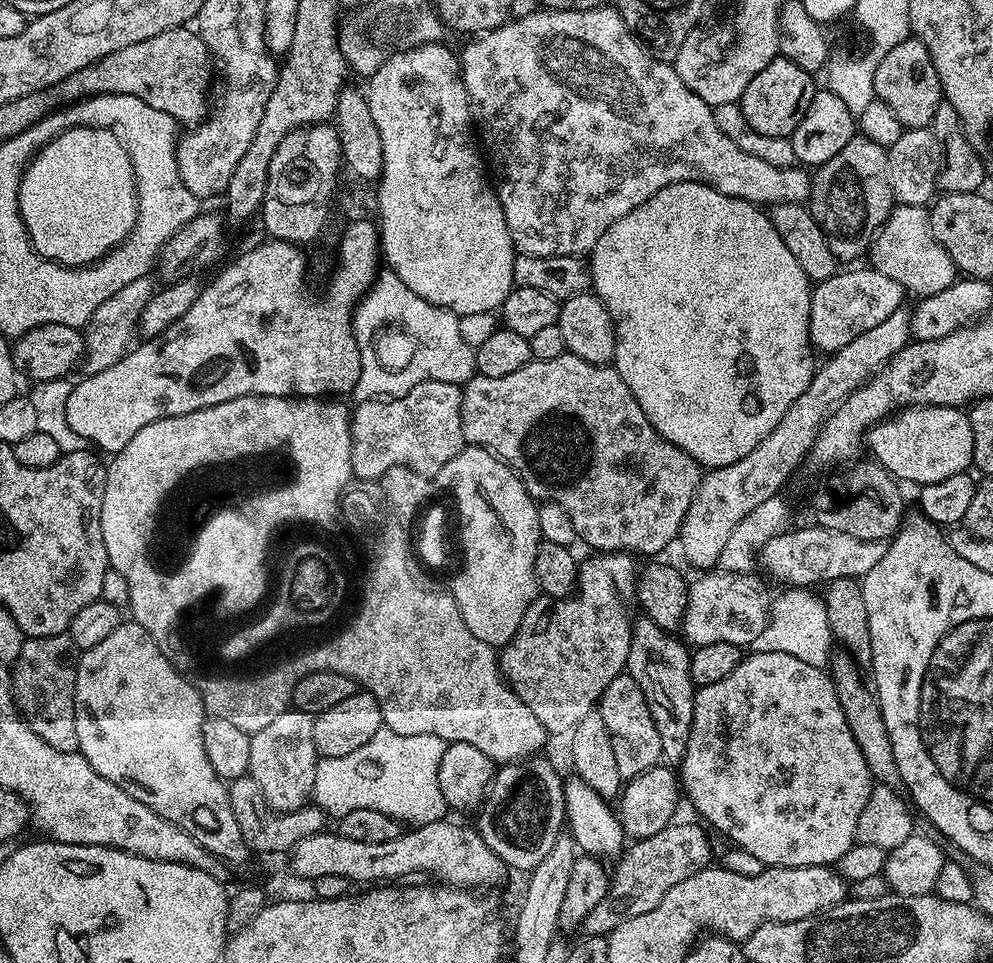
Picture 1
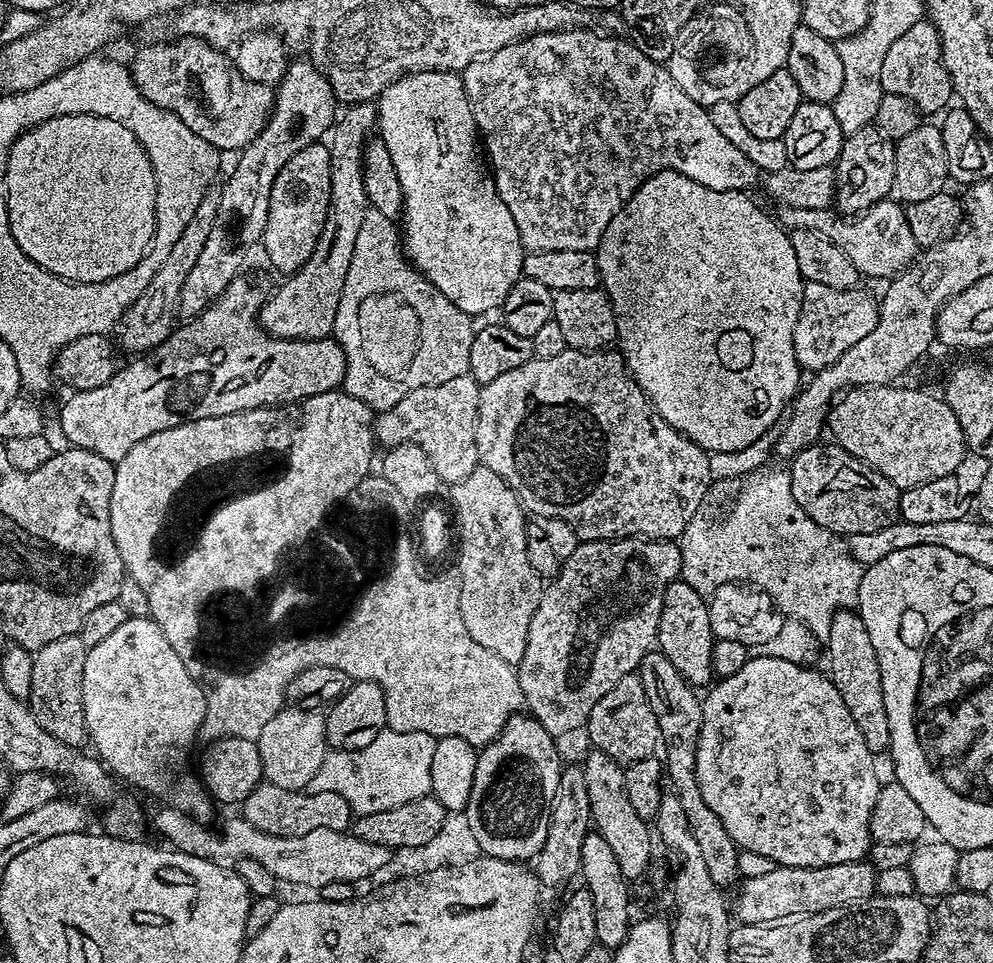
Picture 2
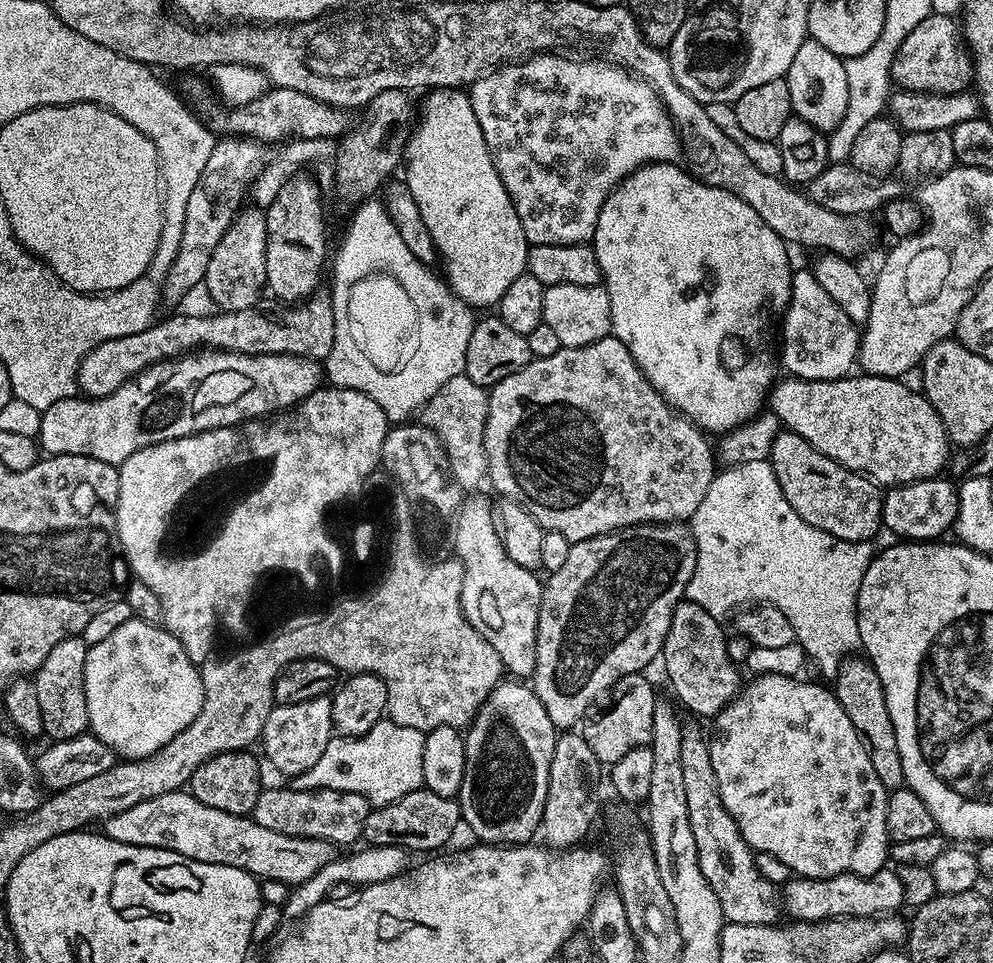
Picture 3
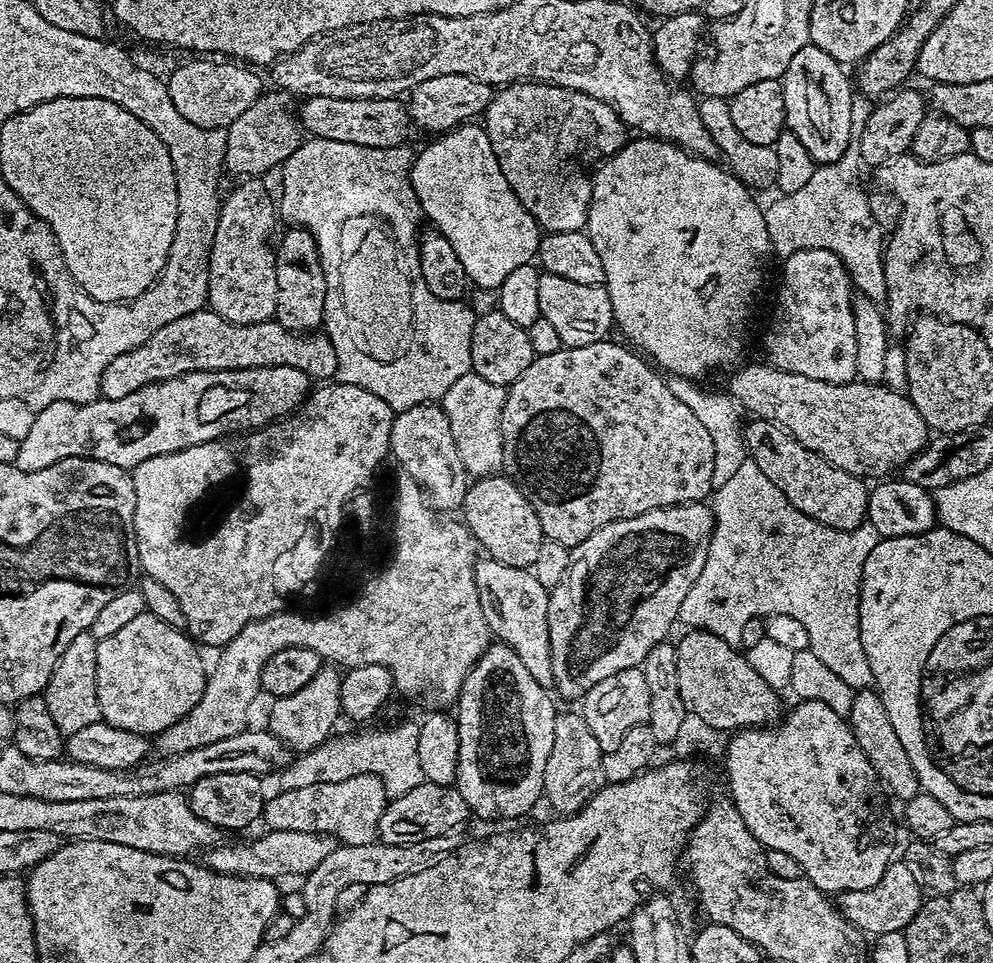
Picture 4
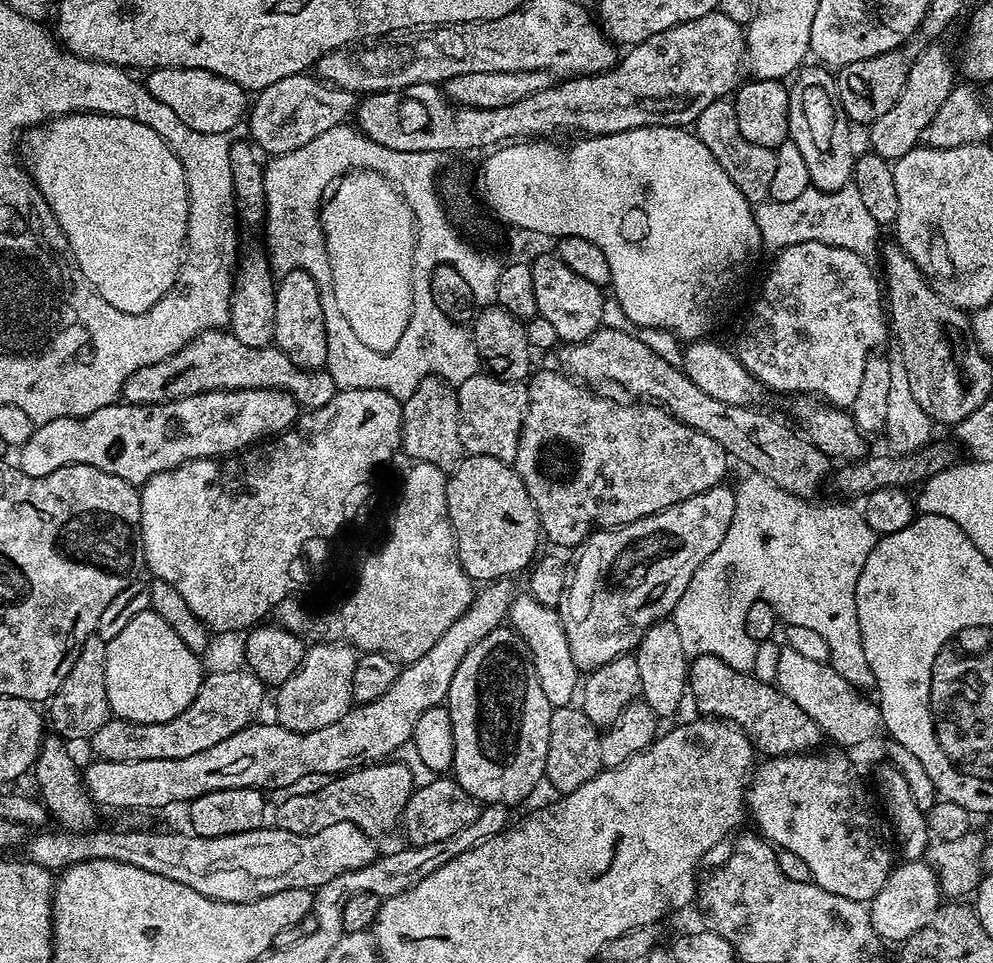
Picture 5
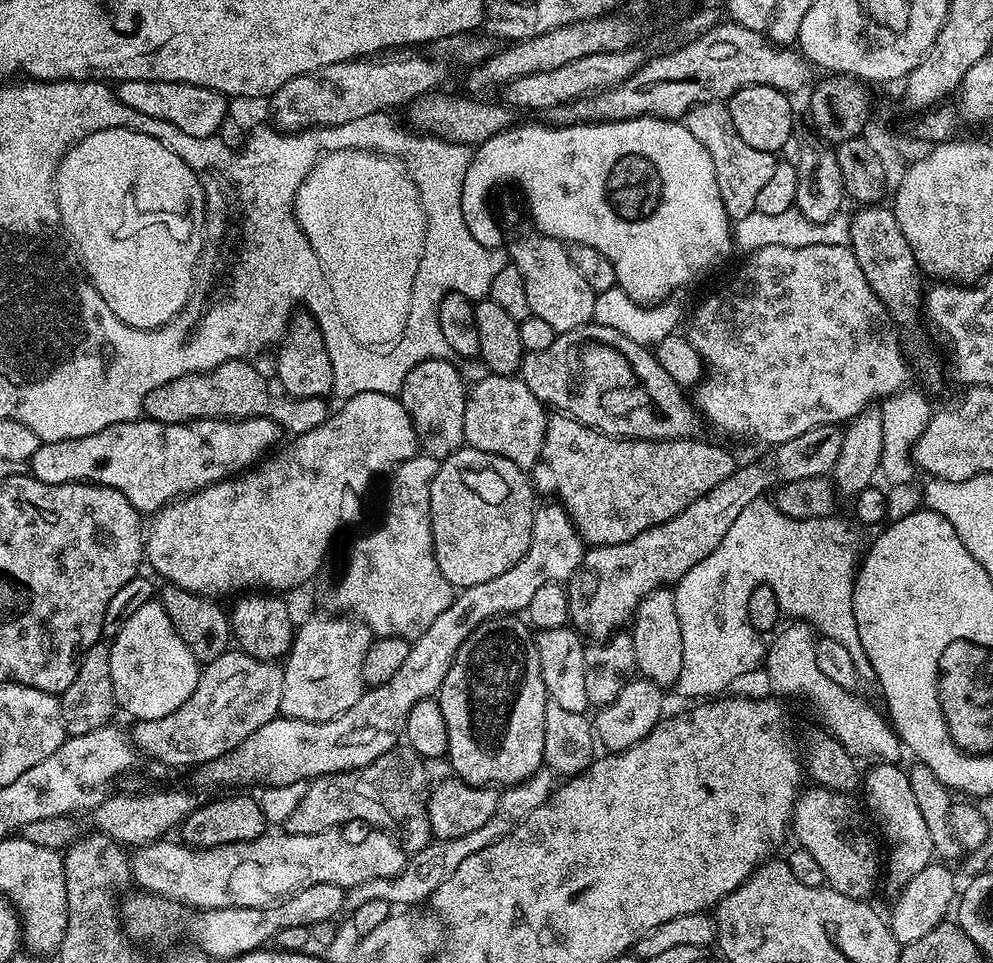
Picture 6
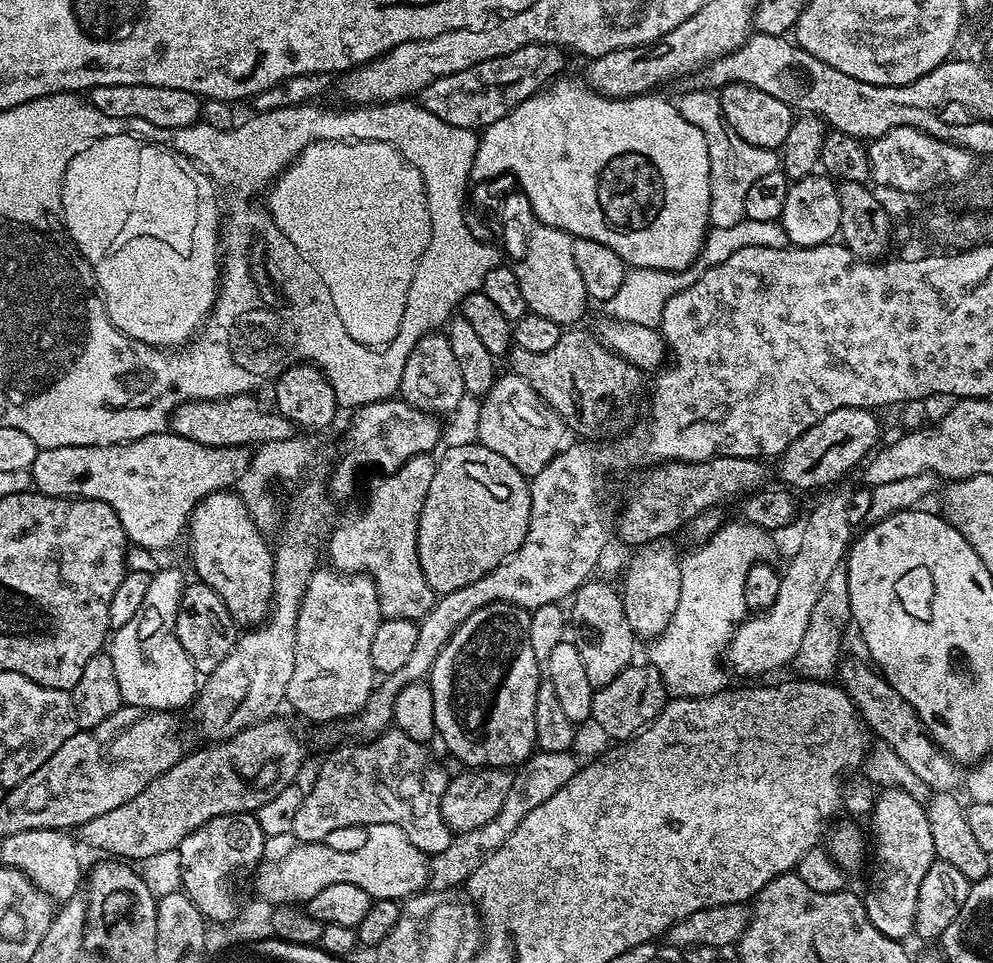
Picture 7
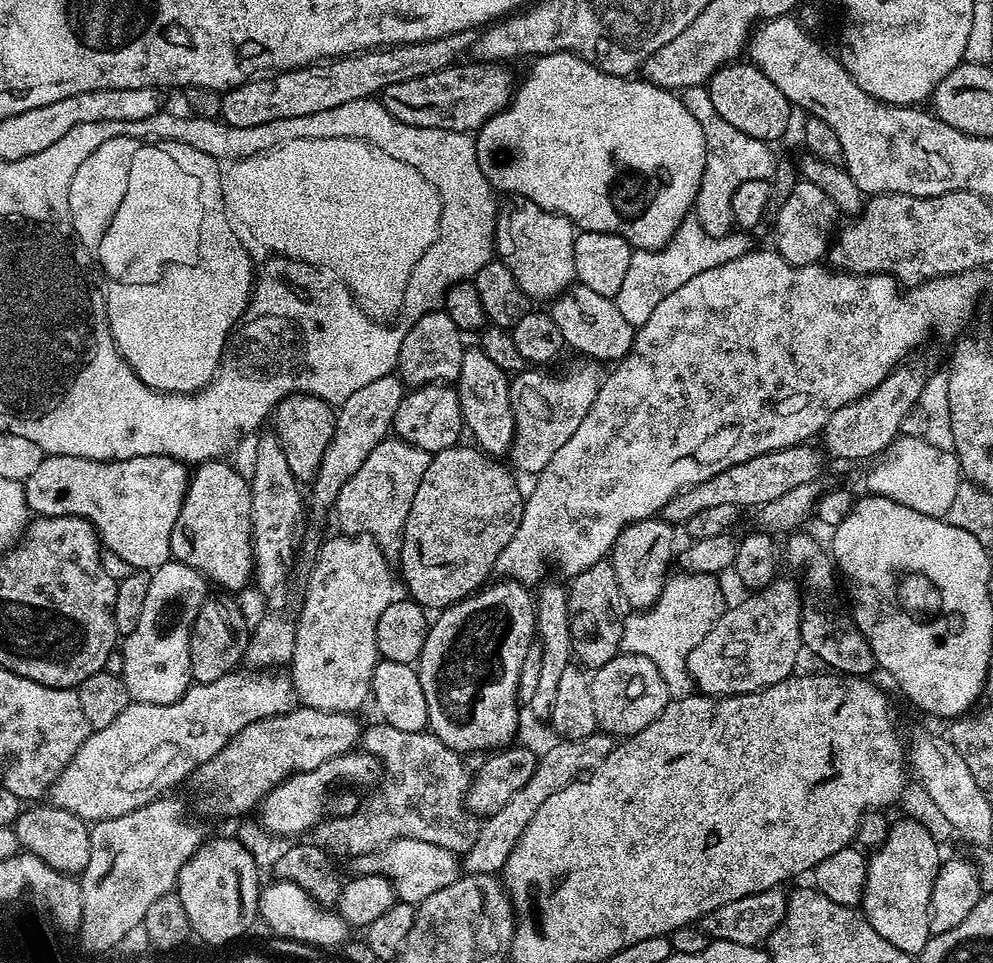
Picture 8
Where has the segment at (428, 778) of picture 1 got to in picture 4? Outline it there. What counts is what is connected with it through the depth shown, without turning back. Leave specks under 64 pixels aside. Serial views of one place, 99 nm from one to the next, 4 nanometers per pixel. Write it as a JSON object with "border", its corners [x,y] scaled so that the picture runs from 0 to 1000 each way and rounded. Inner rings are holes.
{"border":[[[422,751],[399,752],[380,760],[363,760],[360,764],[335,763],[315,781],[301,784],[281,803],[283,819],[316,816],[320,812],[348,812],[358,806],[379,806],[386,812],[392,828],[404,827],[417,816],[428,813],[425,795],[421,792]]]}

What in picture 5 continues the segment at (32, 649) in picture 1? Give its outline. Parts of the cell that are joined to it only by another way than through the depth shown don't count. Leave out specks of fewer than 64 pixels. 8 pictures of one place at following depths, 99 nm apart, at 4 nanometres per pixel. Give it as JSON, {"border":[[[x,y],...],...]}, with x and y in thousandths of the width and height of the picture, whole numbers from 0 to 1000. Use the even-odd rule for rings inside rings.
{"border":[[[93,660],[83,671],[83,675],[79,679],[79,683],[75,687],[75,692],[70,696],[70,700],[66,700],[66,708],[62,708],[62,712],[52,722],[52,726],[46,735],[46,744],[50,749],[50,756],[57,764],[64,765],[65,769],[73,768],[92,769],[94,762],[99,758],[103,758],[103,754],[107,754],[107,750],[111,746],[111,736],[109,726],[107,725],[107,675],[108,668],[102,660]]]}

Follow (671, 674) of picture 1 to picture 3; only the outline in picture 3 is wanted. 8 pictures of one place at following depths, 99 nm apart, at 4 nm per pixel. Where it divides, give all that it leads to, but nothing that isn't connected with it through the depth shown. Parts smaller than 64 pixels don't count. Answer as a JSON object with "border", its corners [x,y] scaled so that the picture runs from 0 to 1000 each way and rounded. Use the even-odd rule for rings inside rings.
{"border":[[[697,758],[690,759],[687,766],[687,809],[691,838],[695,840],[695,862],[699,862],[699,879],[703,879],[703,899],[707,899],[711,916],[715,916],[715,924],[723,930],[730,956],[755,962],[782,958],[788,951],[782,919],[767,912],[761,898],[761,886],[747,870],[735,841],[727,837],[712,767]]]}

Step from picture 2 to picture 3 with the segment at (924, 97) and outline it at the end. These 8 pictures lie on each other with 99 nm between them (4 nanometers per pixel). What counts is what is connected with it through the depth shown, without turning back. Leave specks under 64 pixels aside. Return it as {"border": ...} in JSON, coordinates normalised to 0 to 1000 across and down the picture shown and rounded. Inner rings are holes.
{"border":[[[947,10],[928,19],[916,35],[912,35],[904,56],[900,56],[898,82],[906,91],[917,96],[940,96],[956,100],[962,96],[972,94],[980,86],[981,67],[978,57],[969,40],[969,29]]]}

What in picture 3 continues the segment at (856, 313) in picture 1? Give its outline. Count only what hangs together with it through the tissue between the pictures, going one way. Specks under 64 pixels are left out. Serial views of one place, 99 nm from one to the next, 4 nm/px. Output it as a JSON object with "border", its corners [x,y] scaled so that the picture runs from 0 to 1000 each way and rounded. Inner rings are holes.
{"border":[[[816,280],[799,281],[798,285],[798,304],[796,314],[790,322],[788,336],[790,335],[790,362],[784,362],[783,370],[788,375],[795,391],[803,395],[849,395],[851,390],[859,385],[866,368],[867,342],[854,329],[852,322],[828,301],[828,297],[822,292],[822,286]]]}

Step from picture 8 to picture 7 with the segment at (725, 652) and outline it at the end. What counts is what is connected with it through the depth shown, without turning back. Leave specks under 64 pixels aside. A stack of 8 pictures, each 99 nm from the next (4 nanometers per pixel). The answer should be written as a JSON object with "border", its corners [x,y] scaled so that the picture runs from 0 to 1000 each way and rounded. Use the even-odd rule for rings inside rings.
{"border":[[[848,510],[830,516],[819,525],[806,552],[806,570],[799,575],[798,583],[788,590],[783,621],[779,621],[779,627],[771,634],[754,639],[741,649],[741,656],[731,674],[734,695],[737,693],[745,702],[769,702],[772,698],[783,697],[789,690],[797,691],[801,686],[808,671],[808,660],[816,646],[816,636],[839,591],[852,582],[860,560],[860,545],[852,538],[853,524],[854,516]]]}

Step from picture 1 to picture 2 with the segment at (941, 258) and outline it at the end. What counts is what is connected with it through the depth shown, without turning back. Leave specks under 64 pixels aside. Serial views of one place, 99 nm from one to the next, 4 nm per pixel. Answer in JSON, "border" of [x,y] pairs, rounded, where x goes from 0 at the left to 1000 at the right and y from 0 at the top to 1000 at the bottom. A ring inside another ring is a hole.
{"border":[[[891,206],[878,212],[871,220],[847,227],[837,215],[828,218],[804,218],[803,216],[784,217],[783,228],[791,238],[807,237],[820,239],[836,251],[840,251],[860,272],[863,283],[870,287],[894,287],[901,289],[915,277],[918,269],[923,269],[924,254],[920,243],[916,243],[911,217],[901,207]],[[899,208],[899,209],[898,209]],[[902,212],[903,213],[902,213]],[[906,215],[906,216],[905,216]],[[846,228],[850,228],[846,233]],[[922,266],[922,267],[921,267]]]}

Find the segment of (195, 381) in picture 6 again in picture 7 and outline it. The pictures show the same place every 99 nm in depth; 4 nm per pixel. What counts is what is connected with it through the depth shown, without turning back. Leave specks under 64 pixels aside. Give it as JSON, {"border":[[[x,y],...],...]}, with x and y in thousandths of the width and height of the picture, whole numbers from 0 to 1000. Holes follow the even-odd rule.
{"border":[[[257,410],[229,411],[227,415],[186,415],[173,427],[172,448],[209,465],[241,465],[263,462],[270,457],[292,456],[300,445],[279,427],[268,429],[260,422]]]}

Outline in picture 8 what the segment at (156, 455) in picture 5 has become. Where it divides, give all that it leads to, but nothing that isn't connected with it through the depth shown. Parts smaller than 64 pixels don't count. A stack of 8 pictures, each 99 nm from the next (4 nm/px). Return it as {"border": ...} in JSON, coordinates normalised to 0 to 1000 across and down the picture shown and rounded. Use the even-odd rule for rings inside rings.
{"border":[[[45,472],[42,484],[30,492],[28,498],[23,499],[24,522],[27,524],[29,533],[36,536],[78,536],[89,541],[97,549],[97,556],[104,568],[109,569],[133,592],[156,592],[162,590],[164,586],[170,585],[173,572],[171,571],[171,555],[175,548],[175,542],[179,538],[179,530],[183,530],[185,514],[189,508],[191,490],[182,479],[170,474],[144,474],[143,476],[127,476],[126,478],[92,478],[91,476],[79,476],[78,474],[50,474]]]}

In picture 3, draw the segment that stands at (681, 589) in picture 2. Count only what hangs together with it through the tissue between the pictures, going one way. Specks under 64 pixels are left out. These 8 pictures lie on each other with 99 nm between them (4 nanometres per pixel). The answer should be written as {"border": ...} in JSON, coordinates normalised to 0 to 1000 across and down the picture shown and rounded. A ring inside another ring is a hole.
{"border":[[[690,621],[679,633],[675,654],[669,664],[667,686],[669,698],[677,709],[676,722],[701,744],[721,745],[747,713],[746,695],[737,686],[735,679],[731,679],[733,660],[729,650],[726,645],[711,638],[707,629]]]}

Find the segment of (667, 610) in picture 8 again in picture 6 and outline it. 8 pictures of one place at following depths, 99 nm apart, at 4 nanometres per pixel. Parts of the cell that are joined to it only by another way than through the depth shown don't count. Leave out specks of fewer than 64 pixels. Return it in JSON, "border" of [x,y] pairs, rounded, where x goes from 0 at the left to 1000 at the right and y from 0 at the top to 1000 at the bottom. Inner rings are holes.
{"border":[[[766,517],[755,521],[747,534],[743,534],[739,546],[731,550],[731,559],[703,588],[695,588],[691,596],[679,607],[677,620],[683,633],[683,650],[687,652],[687,698],[683,700],[679,711],[689,723],[701,725],[721,725],[728,714],[736,712],[740,706],[753,702],[762,693],[766,693],[770,683],[770,670],[765,670],[766,661],[755,650],[751,642],[751,625],[764,606],[775,609],[785,626],[787,637],[791,641],[800,640],[803,645],[817,649],[826,660],[840,663],[856,675],[856,684],[864,696],[867,707],[881,707],[882,701],[868,675],[868,663],[864,663],[864,650],[860,646],[858,632],[858,614],[862,603],[864,573],[862,577],[862,557],[854,549],[850,540],[827,538],[808,540],[794,535],[782,528],[776,518]]]}

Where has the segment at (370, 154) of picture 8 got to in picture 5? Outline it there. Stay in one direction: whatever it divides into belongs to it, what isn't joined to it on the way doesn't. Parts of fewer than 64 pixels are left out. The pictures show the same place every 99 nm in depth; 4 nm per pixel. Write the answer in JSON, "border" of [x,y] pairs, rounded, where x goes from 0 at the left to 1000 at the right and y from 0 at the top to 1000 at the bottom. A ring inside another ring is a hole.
{"border":[[[355,177],[343,183],[325,209],[322,231],[330,236],[330,252],[338,286],[336,314],[352,334],[359,353],[378,366],[396,366],[415,329],[415,300],[419,276],[419,228],[407,202],[383,179]]]}

